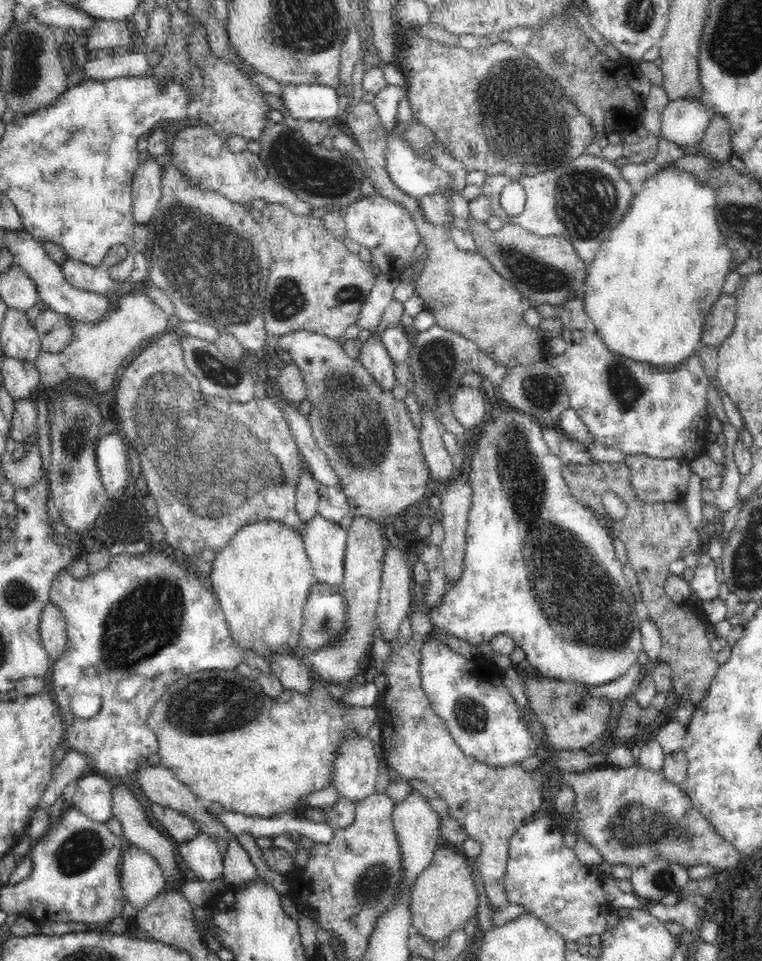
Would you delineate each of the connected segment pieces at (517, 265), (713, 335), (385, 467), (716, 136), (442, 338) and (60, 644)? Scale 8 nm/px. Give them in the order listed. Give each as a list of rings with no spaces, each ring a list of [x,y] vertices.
[[[474,217],[466,218],[467,228],[472,233],[480,254],[492,263],[492,266],[502,277],[508,279],[532,304],[556,304],[559,308],[570,296],[570,292],[577,292],[583,289],[585,277],[587,276],[587,265],[580,255],[577,254],[574,245],[558,236],[540,237],[525,232],[516,224],[502,224],[498,231],[491,231],[488,223],[480,222]]]
[[[726,293],[720,294],[720,297],[711,312],[706,316],[705,330],[701,336],[701,342],[705,346],[718,348],[724,338],[733,330],[736,320],[736,297]]]
[[[301,329],[273,340],[273,354],[289,352],[292,361],[299,366],[304,377],[306,398],[310,400],[312,412],[308,414],[309,424],[317,446],[328,458],[329,467],[337,475],[341,491],[350,502],[352,514],[356,517],[368,517],[380,522],[385,530],[400,515],[406,514],[414,502],[426,496],[428,472],[426,460],[422,458],[423,448],[418,442],[418,432],[408,418],[406,404],[394,400],[390,392],[384,392],[372,378],[372,375],[361,365],[358,358],[350,358],[343,349],[342,339],[324,336],[323,333],[308,332]]]
[[[714,114],[698,145],[702,155],[712,160],[728,163],[733,151],[728,122]]]
[[[434,325],[424,332],[419,332],[416,342],[411,345],[407,360],[410,370],[411,389],[416,396],[419,406],[429,406],[436,413],[437,417],[444,412],[452,400],[452,394],[463,386],[462,376],[466,372],[481,374],[488,378],[497,390],[500,389],[500,382],[504,380],[508,368],[503,364],[493,361],[483,350],[480,350],[476,343],[468,340],[459,332],[452,332],[451,329]]]
[[[48,602],[42,610],[40,634],[49,659],[53,662],[64,653],[64,648],[68,644],[68,633],[62,611],[51,602]]]

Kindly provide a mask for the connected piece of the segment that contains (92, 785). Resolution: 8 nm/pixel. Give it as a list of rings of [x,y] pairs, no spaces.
[[[95,771],[88,772],[77,782],[70,804],[96,822],[108,822],[113,817],[110,782]]]

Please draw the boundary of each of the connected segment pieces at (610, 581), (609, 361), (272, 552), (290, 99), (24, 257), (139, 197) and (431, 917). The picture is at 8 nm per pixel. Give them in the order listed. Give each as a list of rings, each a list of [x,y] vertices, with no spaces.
[[[504,408],[504,412],[486,422],[480,434],[480,440],[474,444],[470,458],[470,484],[472,490],[471,508],[469,509],[468,524],[465,529],[464,565],[462,574],[452,586],[447,588],[439,604],[431,608],[427,614],[428,622],[440,628],[444,634],[456,636],[468,644],[477,646],[482,642],[490,642],[498,634],[508,633],[514,642],[526,652],[527,662],[534,666],[543,677],[561,681],[574,681],[590,686],[600,686],[608,684],[622,674],[628,672],[628,668],[638,660],[642,646],[642,633],[640,632],[640,622],[642,619],[636,613],[636,599],[632,595],[632,590],[627,584],[623,575],[623,564],[614,552],[612,539],[608,536],[608,531],[602,521],[604,518],[585,508],[578,500],[572,496],[568,485],[562,478],[563,463],[551,452],[547,442],[542,440],[542,426],[532,418],[532,415],[519,410]]]
[[[595,330],[584,332],[583,337],[566,348],[564,354],[554,356],[547,351],[544,361],[556,368],[564,379],[569,405],[588,426],[588,433],[592,433],[594,441],[610,449],[621,450],[626,455],[645,455],[652,459],[671,457],[689,463],[706,454],[709,381],[701,358],[695,353],[679,368],[654,370],[648,363],[612,354]]]
[[[270,519],[247,524],[228,541],[220,552],[216,553],[212,563],[212,570],[208,574],[209,580],[212,581],[212,592],[216,595],[221,610],[224,611],[232,642],[242,649],[242,654],[253,650],[256,655],[264,656],[270,663],[272,674],[280,679],[283,688],[307,695],[312,682],[310,671],[303,659],[297,657],[294,652],[300,640],[304,605],[310,588],[316,581],[313,579],[311,562],[300,529],[291,529],[284,526],[284,523]]]
[[[282,85],[282,102],[292,118],[326,121],[339,118],[339,92],[327,85]]]
[[[26,230],[24,232],[2,232],[5,247],[12,254],[15,266],[20,267],[33,281],[38,289],[40,300],[54,312],[77,323],[92,324],[107,315],[114,300],[111,295],[101,295],[84,289],[75,289],[68,281],[61,267],[48,256],[43,242],[34,239]]]
[[[147,157],[138,163],[132,181],[132,212],[136,224],[150,224],[160,200],[162,167],[158,159]]]
[[[436,848],[434,856],[418,878],[410,892],[413,933],[424,937],[432,944],[444,943],[457,928],[465,930],[470,918],[476,918],[478,912],[478,890],[472,879],[470,860],[450,848]]]

